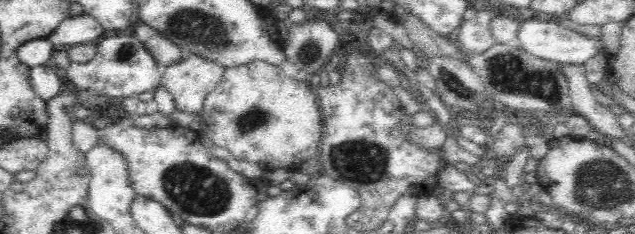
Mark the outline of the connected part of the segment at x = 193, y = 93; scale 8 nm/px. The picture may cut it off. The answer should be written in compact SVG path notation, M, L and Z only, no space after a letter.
M187 54L181 63L162 72L160 84L172 95L175 111L198 116L208 95L222 82L225 69L201 56Z

